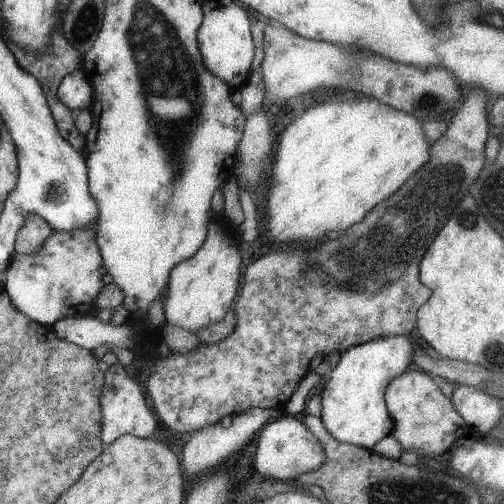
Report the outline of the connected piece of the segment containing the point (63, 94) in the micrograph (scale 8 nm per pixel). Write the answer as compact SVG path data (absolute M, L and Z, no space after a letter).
M82 68L68 72L61 79L56 93L59 100L74 113L91 106L93 89L89 77Z

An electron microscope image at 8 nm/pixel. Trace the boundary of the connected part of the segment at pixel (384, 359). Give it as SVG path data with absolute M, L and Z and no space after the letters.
M395 335L374 338L357 346L349 347L340 353L339 362L327 372L327 380L325 380L324 387L320 392L320 419L327 432L336 441L372 450L371 448L375 446L376 442L390 434L392 418L384 401L384 392L393 378L413 367L411 365L412 350L407 336Z

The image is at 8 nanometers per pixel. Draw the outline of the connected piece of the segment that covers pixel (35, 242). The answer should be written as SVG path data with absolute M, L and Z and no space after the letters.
M33 213L24 216L22 225L18 228L13 240L13 252L32 253L41 246L42 240L52 231L46 222Z

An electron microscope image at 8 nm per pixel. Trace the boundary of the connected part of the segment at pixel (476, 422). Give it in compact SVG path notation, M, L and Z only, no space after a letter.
M454 385L450 401L453 410L463 418L467 430L487 436L490 430L497 426L500 418L501 406L495 398L483 391L465 385Z

